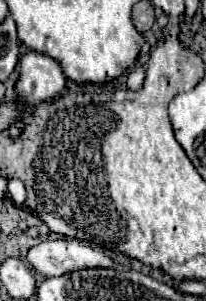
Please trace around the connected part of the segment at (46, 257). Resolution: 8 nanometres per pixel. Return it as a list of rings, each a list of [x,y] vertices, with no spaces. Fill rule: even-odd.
[[[53,238],[45,240],[27,250],[27,262],[31,268],[45,276],[63,276],[81,268],[115,268],[117,264],[101,250],[93,250],[89,242],[75,238]]]

